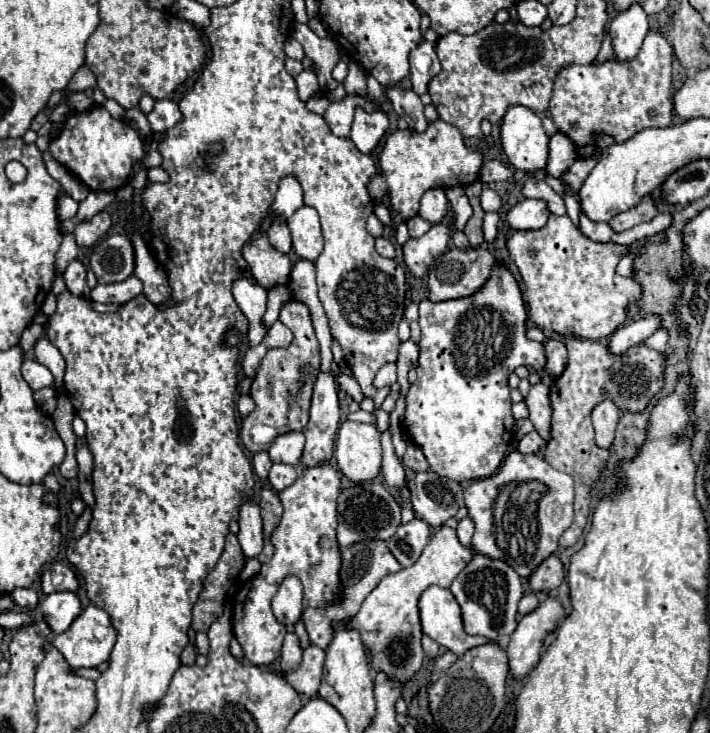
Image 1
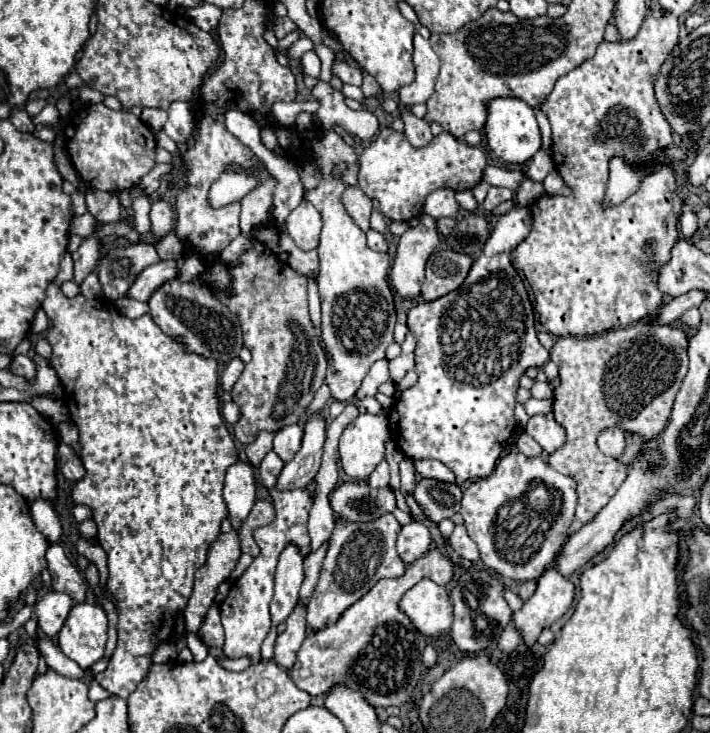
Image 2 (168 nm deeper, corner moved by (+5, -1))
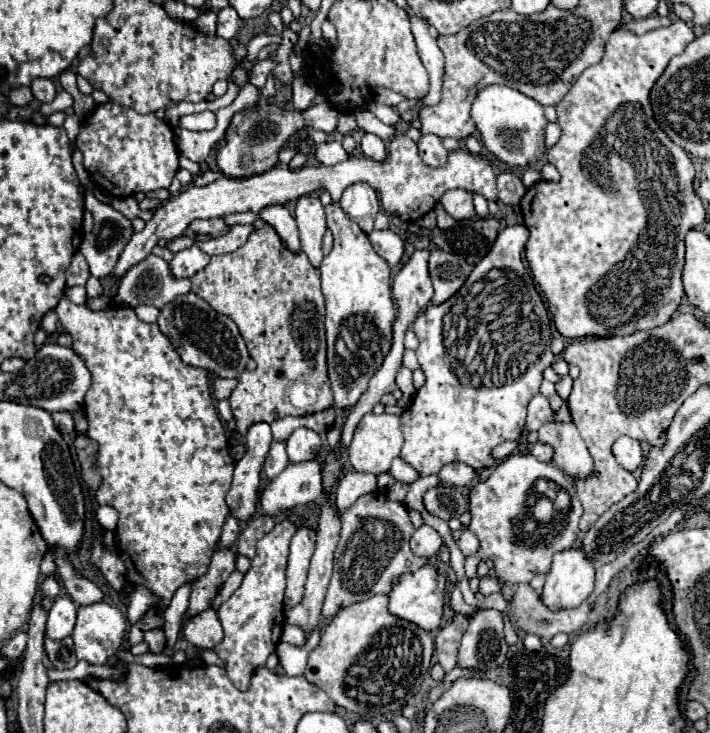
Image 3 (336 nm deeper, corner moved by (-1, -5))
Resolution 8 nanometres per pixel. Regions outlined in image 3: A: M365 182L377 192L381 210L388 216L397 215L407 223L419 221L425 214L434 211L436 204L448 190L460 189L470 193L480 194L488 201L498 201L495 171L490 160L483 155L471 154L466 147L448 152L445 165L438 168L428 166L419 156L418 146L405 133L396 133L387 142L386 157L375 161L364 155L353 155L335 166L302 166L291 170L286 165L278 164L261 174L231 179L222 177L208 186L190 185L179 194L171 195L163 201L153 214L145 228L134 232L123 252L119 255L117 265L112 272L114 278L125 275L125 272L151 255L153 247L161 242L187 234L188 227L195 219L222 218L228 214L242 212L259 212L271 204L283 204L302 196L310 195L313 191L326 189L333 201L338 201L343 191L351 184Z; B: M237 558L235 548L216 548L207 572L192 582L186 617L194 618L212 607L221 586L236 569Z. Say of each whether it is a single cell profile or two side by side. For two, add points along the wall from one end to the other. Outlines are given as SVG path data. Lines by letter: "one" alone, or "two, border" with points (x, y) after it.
A: one
B: one

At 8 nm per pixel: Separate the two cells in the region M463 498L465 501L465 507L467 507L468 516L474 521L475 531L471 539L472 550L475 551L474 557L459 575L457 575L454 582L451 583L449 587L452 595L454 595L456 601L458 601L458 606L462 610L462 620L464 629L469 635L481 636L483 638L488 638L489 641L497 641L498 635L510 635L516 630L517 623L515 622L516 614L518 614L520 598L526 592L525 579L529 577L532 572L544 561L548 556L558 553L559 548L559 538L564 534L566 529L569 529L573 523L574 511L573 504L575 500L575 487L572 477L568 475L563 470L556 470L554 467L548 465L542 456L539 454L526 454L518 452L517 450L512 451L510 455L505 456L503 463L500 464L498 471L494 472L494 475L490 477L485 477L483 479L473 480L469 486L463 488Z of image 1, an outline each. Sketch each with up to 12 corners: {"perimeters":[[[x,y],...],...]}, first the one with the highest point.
{"perimeters":[[[512,451],[465,486],[472,550],[524,580],[560,551],[573,479]],[[475,553],[449,587],[469,635],[516,630],[524,579]]]}

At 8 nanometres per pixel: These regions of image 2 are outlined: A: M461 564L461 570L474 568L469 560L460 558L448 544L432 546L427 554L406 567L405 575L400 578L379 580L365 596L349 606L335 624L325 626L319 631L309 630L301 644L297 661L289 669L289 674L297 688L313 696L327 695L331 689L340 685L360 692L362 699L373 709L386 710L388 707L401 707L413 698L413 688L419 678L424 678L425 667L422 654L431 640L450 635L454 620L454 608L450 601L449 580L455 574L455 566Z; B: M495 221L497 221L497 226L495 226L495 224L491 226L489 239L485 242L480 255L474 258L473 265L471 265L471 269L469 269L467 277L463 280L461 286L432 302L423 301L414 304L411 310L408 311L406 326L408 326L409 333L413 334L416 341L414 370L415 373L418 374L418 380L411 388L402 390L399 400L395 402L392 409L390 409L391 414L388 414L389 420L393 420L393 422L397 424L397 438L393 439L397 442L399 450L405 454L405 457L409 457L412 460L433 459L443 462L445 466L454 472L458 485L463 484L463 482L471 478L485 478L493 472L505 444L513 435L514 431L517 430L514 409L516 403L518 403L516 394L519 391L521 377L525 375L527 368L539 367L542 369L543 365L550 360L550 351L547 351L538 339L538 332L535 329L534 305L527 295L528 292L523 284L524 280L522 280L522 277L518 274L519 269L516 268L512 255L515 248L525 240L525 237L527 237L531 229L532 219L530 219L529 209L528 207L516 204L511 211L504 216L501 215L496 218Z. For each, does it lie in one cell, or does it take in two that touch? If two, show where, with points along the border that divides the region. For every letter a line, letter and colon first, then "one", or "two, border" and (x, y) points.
A: two, border (446, 587), (428, 576), (423, 576), (397, 603), (398, 607), (410, 621), (430, 640)
B: one

